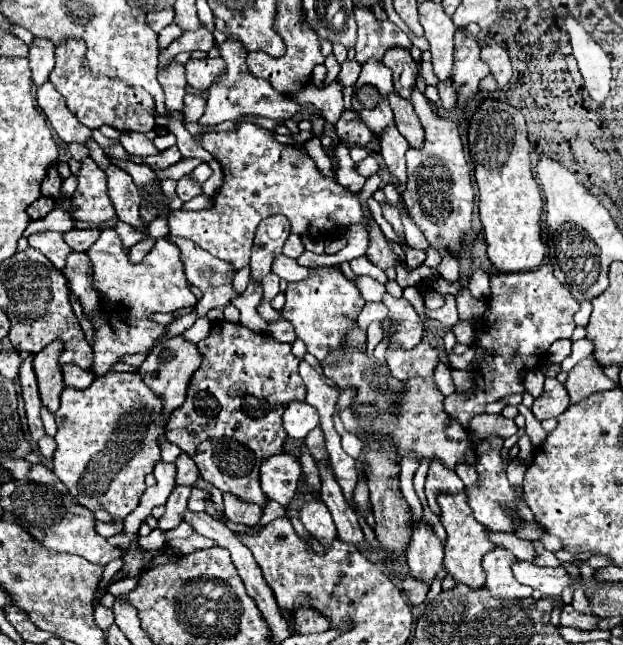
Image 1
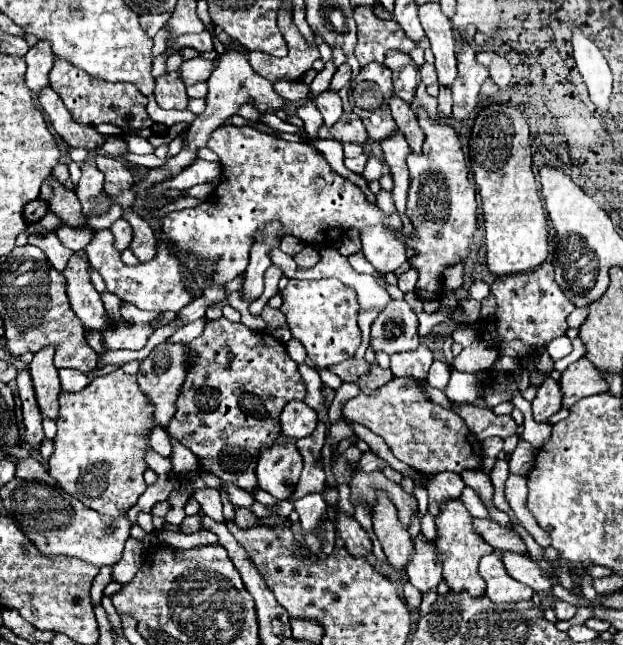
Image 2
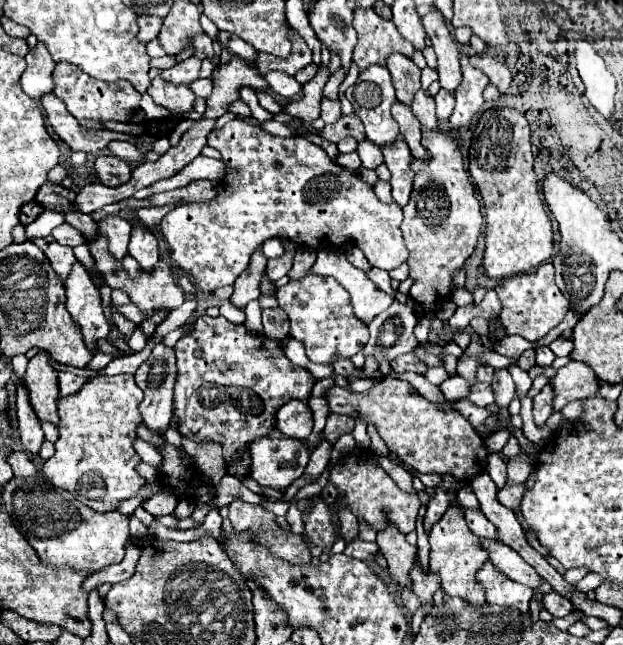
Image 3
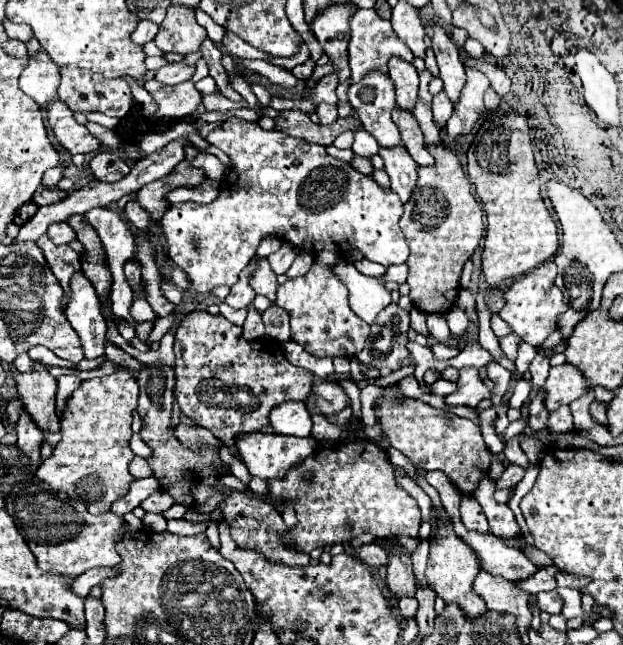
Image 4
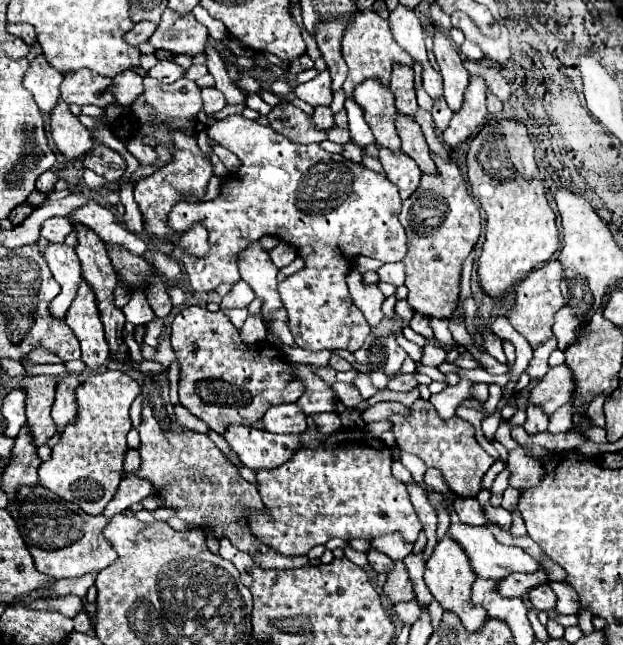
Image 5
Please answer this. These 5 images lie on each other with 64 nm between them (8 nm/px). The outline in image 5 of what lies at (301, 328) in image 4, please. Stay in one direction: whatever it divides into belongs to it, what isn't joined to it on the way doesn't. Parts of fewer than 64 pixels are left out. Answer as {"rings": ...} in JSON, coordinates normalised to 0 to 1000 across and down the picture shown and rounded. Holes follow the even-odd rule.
{"rings":[[[385,177],[366,180],[360,186],[347,186],[334,198],[334,214],[347,223],[366,229],[372,239],[385,245],[382,276],[372,274],[356,285],[353,304],[340,313],[308,316],[308,313],[286,313],[270,332],[270,350],[283,363],[302,360],[302,326],[318,326],[318,341],[334,357],[337,388],[331,397],[311,397],[292,388],[289,381],[276,384],[276,400],[292,406],[295,422],[302,425],[305,443],[315,453],[337,453],[356,437],[379,440],[385,434],[382,425],[382,394],[398,384],[404,375],[425,364],[443,366],[469,381],[475,381],[478,394],[488,400],[491,416],[462,428],[448,437],[446,456],[449,465],[465,490],[465,515],[475,533],[488,543],[559,543],[571,546],[587,521],[594,518],[594,505],[568,478],[565,465],[559,462],[555,443],[555,422],[565,412],[565,400],[591,397],[613,406],[642,406],[655,384],[652,384],[652,360],[639,344],[642,332],[642,304],[636,288],[629,288],[616,273],[591,264],[587,257],[575,257],[555,248],[546,239],[530,239],[514,229],[514,223],[472,223],[459,211],[440,205],[433,195],[417,195]]]}

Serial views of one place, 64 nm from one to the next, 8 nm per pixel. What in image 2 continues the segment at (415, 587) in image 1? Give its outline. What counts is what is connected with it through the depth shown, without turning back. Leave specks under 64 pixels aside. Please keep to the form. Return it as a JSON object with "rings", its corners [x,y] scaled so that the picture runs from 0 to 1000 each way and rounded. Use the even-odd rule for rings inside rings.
{"rings":[[[658,902],[648,905],[648,930],[658,943],[671,943],[677,933],[677,918],[671,912],[665,912]]]}

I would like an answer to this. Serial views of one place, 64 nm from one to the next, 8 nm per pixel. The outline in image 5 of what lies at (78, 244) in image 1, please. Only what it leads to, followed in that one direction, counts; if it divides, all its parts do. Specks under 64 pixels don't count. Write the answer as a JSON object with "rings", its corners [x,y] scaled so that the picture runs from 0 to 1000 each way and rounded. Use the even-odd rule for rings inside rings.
{"rings":[[[83,338],[71,344],[67,353],[67,369],[80,372],[80,375],[103,375],[103,369],[116,360],[116,347],[109,338]]]}

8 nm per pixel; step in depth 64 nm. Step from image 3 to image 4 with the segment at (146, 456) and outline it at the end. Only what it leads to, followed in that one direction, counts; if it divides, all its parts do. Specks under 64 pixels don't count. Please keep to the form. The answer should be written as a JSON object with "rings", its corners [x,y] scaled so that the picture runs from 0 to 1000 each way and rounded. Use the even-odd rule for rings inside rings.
{"rings":[[[215,673],[215,676],[212,676],[209,695],[212,695],[212,701],[215,701],[218,707],[228,707],[228,710],[241,710],[241,707],[244,707],[244,704],[241,704],[241,695],[238,695],[234,685],[225,679],[225,673]]]}

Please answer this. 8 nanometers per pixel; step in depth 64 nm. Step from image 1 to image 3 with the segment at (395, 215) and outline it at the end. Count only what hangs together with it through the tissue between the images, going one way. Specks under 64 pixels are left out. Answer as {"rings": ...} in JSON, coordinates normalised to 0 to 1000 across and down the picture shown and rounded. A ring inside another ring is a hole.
{"rings":[[[607,279],[600,298],[604,298],[604,307],[607,307],[610,313],[616,313],[616,316],[626,316],[626,313],[629,313],[629,304],[626,304],[626,285],[623,285],[623,282]]]}

